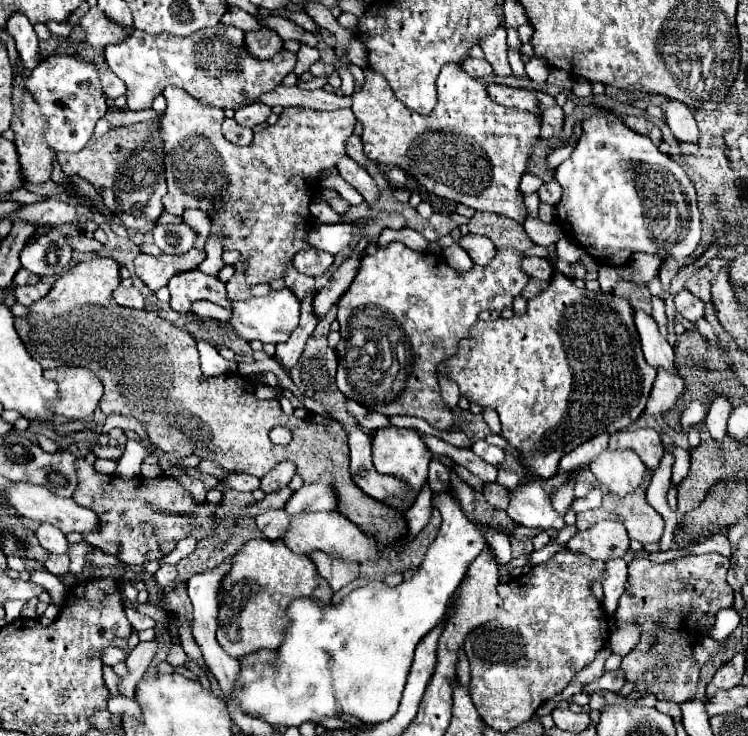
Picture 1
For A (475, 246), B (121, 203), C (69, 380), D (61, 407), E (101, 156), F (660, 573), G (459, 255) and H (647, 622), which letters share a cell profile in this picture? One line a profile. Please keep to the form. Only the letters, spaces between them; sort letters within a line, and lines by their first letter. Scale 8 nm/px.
A
B E
C D
F H
G

